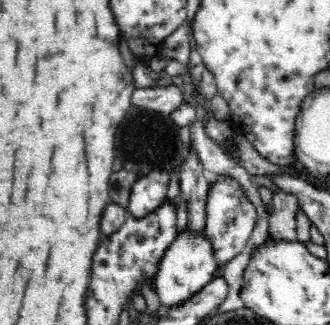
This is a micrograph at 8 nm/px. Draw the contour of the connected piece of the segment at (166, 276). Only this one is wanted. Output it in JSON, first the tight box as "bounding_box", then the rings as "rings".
{"bounding_box":[153,225,221,305],"rings":[[[186,225],[176,235],[174,241],[164,251],[162,259],[159,260],[160,263],[158,263],[153,283],[159,295],[160,303],[164,305],[180,305],[180,303],[184,303],[186,299],[196,295],[202,287],[213,281],[221,272],[219,262],[214,259],[211,241],[205,234],[205,227],[202,231],[190,231]]]}

